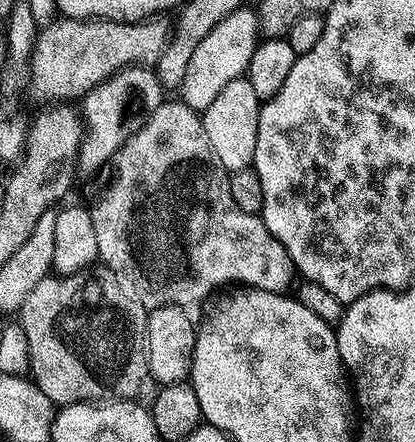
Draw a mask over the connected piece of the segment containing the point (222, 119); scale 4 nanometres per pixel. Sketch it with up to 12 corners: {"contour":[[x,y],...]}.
{"contour":[[234,79],[201,113],[211,154],[229,173],[255,162],[261,100]]}

